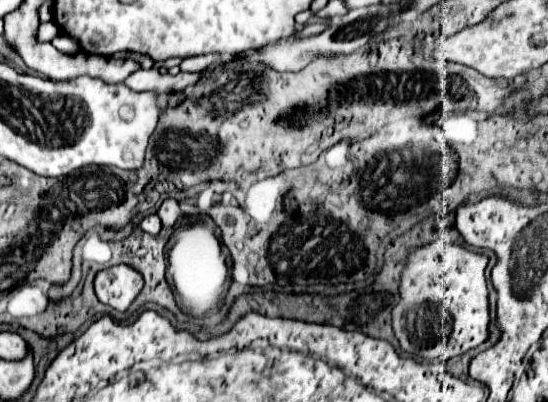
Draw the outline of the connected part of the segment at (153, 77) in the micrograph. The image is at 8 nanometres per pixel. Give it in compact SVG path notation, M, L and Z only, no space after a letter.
M139 68L131 76L123 80L123 84L133 90L133 92L159 92L159 94L169 94L177 90L185 90L189 84L197 82L197 78L205 78L207 72L201 74L191 74L191 72L179 72L177 76L171 74L159 74L157 68L143 70Z

